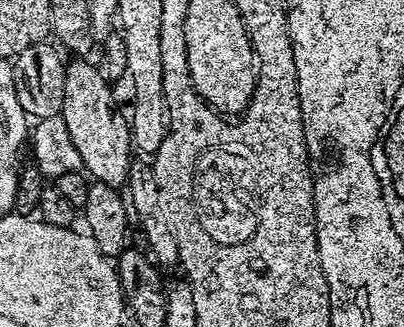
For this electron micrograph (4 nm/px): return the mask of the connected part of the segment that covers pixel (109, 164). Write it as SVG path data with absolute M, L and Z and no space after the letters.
M83 59L70 60L65 73L61 114L65 126L69 128L69 137L73 137L73 145L77 145L77 153L81 153L83 171L94 182L119 189L127 181L129 165L133 161L133 144L128 116L119 112L111 89L112 84L95 63L86 63Z

